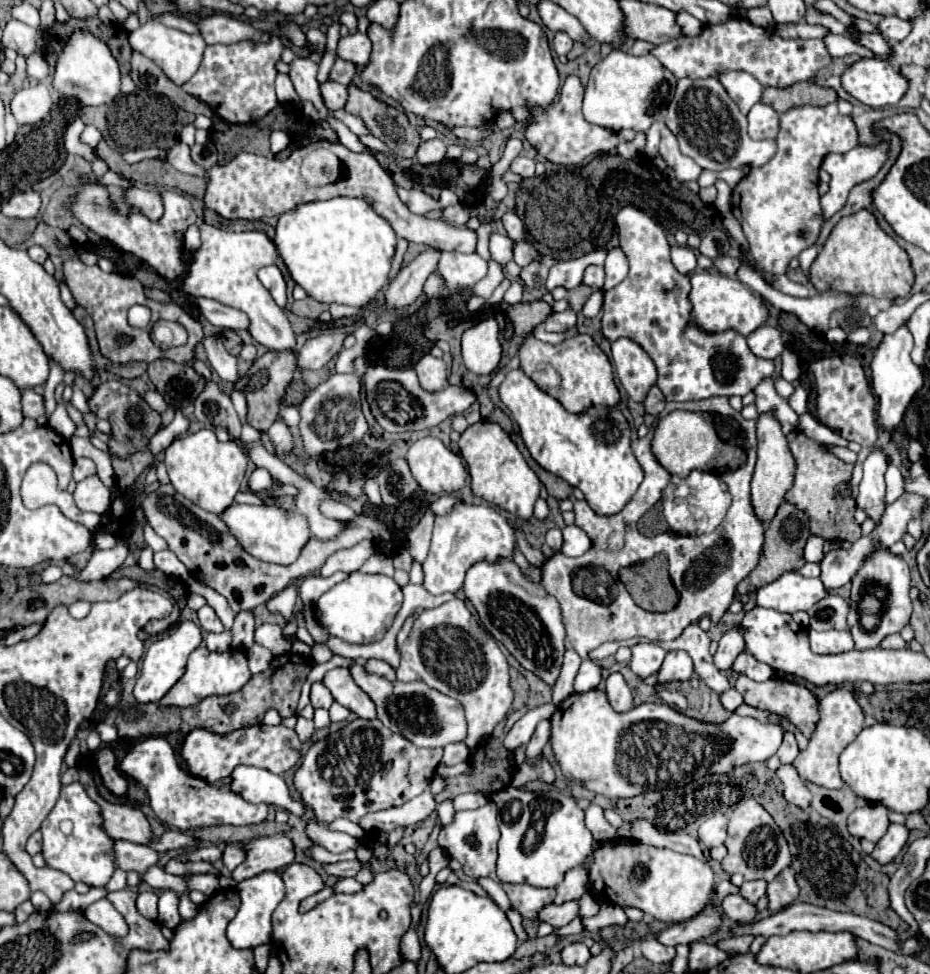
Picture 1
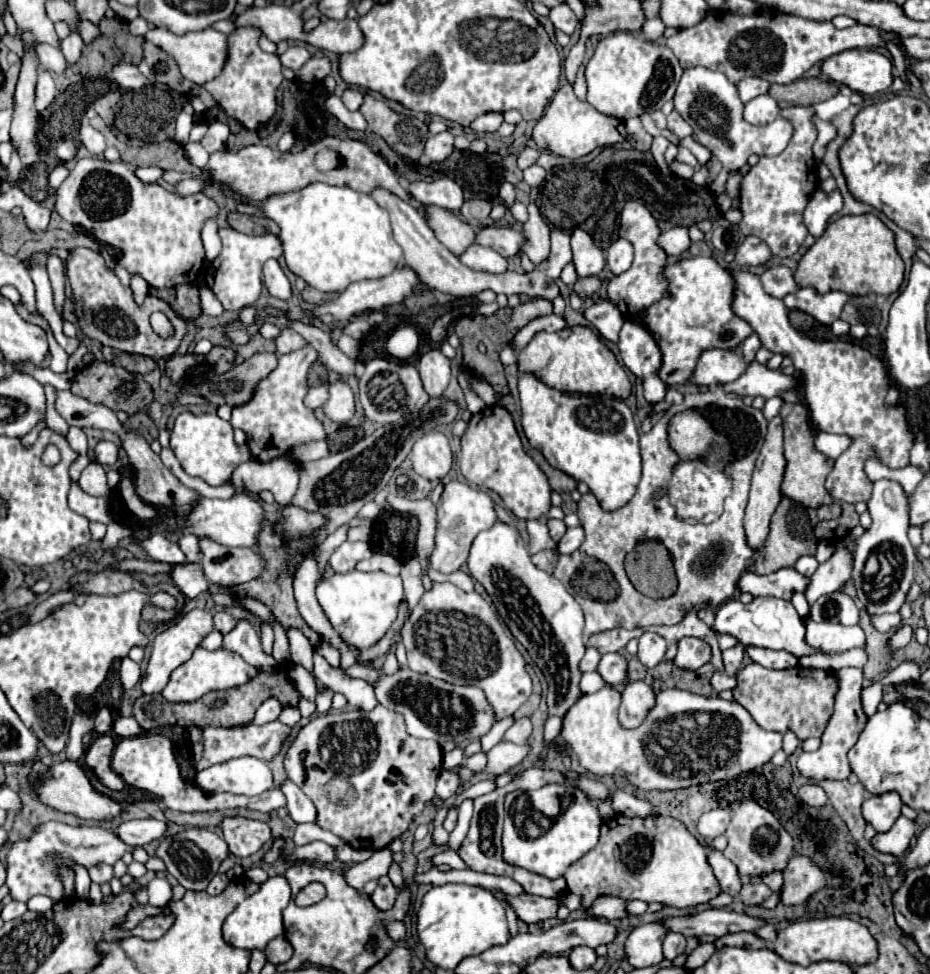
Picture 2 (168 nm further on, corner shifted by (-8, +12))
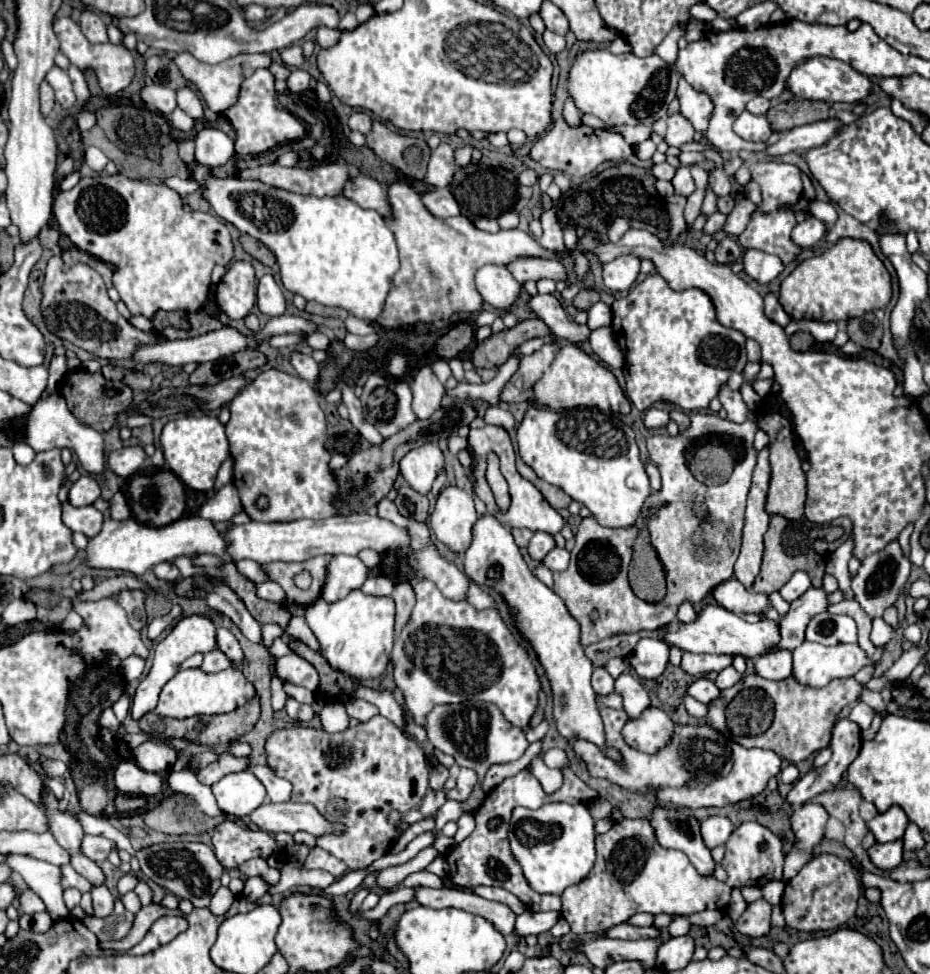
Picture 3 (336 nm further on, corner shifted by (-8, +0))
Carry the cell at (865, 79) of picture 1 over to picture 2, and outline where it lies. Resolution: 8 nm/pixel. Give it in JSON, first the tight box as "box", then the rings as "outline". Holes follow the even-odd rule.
{"box":[821,48,893,94],"outline":[[[853,48],[827,58],[821,66],[833,82],[847,84],[859,94],[885,92],[893,84],[893,62],[877,50]]]}

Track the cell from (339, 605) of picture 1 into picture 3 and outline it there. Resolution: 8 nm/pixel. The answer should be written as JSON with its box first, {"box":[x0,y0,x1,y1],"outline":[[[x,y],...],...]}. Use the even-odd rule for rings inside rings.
{"box":[305,590,395,682],"outline":[[[353,590],[347,598],[327,604],[319,598],[305,612],[305,620],[319,640],[321,656],[329,666],[345,676],[351,676],[359,682],[381,678],[393,648],[393,626],[395,626],[395,602],[393,598],[365,596],[361,590]]]}

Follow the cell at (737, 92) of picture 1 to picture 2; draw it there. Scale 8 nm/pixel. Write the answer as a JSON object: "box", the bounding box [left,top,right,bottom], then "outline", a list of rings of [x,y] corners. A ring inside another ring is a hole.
{"box":[737,76,769,102],"outline":[[[745,76],[743,80],[739,80],[737,90],[739,90],[739,98],[743,102],[749,102],[761,94],[767,94],[769,84],[767,84],[767,80],[763,80],[759,76]]]}

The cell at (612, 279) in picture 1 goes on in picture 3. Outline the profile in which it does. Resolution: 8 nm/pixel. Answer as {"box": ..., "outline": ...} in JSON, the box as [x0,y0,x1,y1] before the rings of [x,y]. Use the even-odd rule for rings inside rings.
{"box":[603,254,641,292],"outline":[[[631,254],[611,260],[609,264],[603,266],[605,286],[611,292],[625,292],[625,290],[629,290],[633,286],[633,282],[637,280],[639,264],[641,264],[641,260],[631,256]]]}

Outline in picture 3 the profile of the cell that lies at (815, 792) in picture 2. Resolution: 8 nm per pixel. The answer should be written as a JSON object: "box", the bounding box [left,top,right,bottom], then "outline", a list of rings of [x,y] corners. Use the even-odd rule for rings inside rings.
{"box":[783,802,829,882],"outline":[[[807,802],[793,808],[789,822],[795,834],[795,842],[791,852],[785,854],[783,882],[791,880],[813,858],[813,848],[821,842],[827,820],[829,820],[829,814],[821,804]]]}

